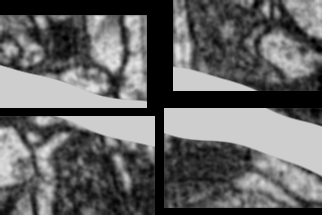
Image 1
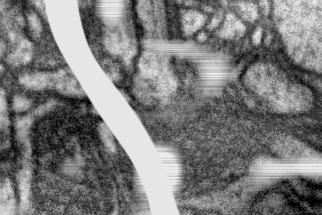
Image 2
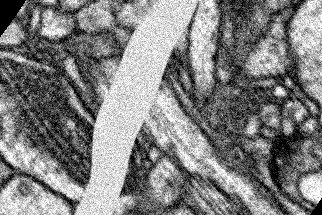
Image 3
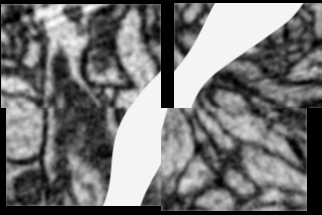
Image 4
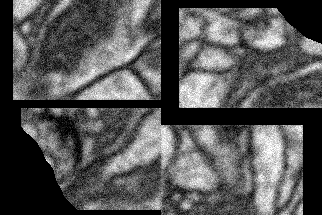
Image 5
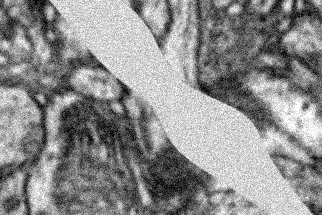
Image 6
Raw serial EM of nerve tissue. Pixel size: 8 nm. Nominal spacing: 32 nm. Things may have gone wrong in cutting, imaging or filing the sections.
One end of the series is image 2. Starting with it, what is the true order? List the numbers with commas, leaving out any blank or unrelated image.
2, 1, 6, 3, 5, 4

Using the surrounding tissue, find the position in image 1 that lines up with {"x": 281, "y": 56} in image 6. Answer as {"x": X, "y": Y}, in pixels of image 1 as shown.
{"x": 258, "y": 58}

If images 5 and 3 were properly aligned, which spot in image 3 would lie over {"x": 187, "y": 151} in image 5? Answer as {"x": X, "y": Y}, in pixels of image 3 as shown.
{"x": 278, "y": 37}

